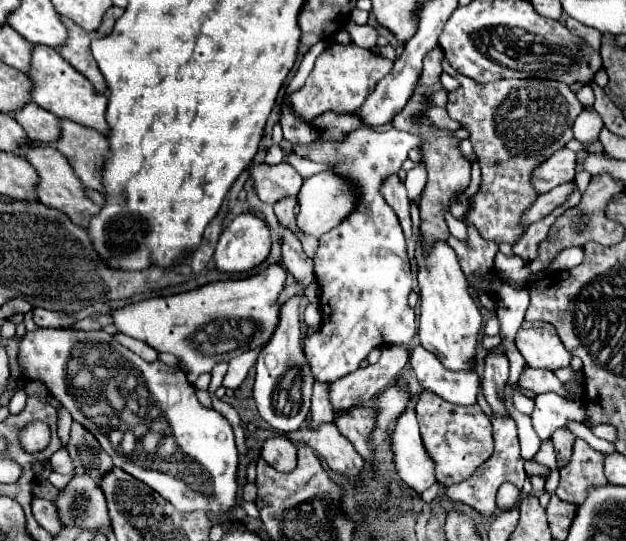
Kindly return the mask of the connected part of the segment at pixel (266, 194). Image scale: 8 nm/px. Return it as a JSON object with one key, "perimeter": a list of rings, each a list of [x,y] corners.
{"perimeter":[[[281,162],[277,166],[253,164],[251,166],[251,178],[255,182],[257,196],[271,206],[275,202],[287,198],[287,196],[297,198],[299,188],[303,184],[301,174],[297,174],[295,168],[287,162]]]}

